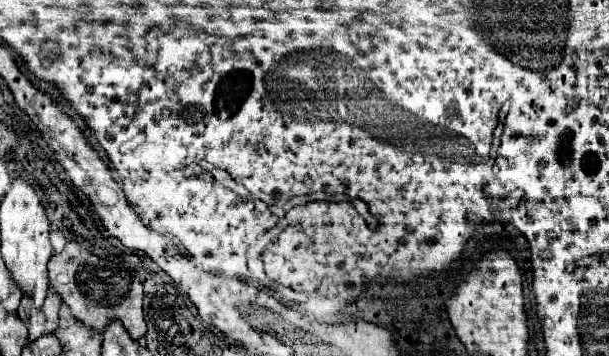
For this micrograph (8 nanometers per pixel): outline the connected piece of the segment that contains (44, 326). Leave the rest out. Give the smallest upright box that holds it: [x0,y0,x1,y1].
[17,293,61,339]

